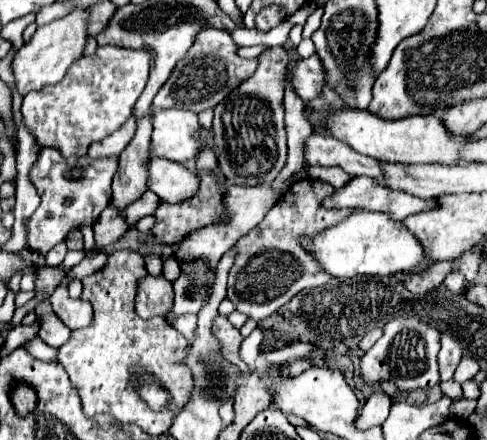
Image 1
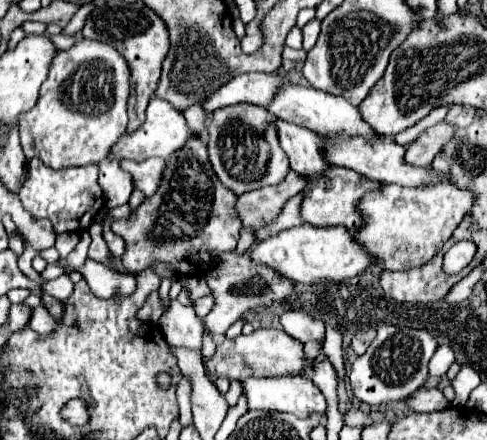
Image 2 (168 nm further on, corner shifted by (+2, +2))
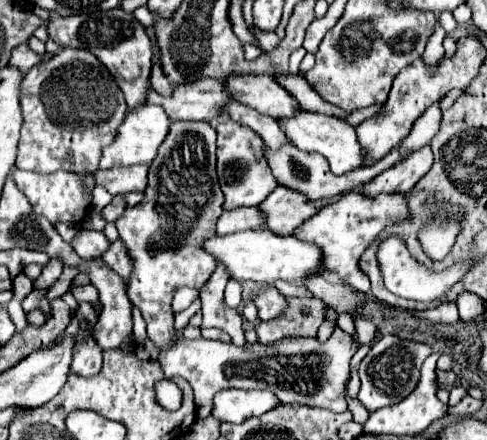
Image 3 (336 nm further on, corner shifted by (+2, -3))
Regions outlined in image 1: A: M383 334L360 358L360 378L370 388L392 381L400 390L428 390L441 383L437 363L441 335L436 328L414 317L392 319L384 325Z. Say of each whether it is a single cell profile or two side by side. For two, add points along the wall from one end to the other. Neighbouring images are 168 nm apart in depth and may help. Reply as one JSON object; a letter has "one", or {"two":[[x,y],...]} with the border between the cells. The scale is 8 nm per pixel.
{"A":"one"}

